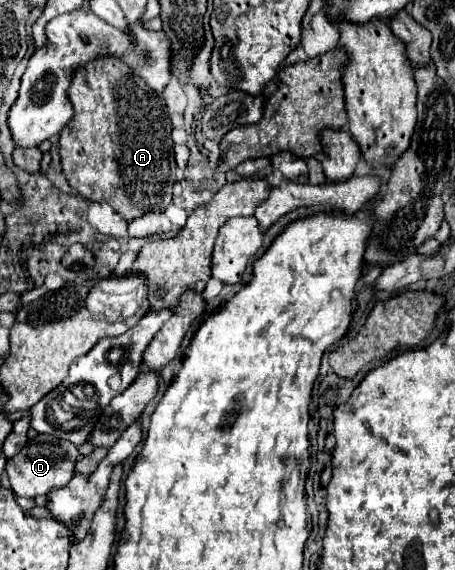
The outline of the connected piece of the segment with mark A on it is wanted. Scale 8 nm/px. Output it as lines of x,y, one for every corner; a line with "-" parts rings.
98,58
94,62
88,62
84,68
80,68
74,74
72,84
68,88
68,98
70,98
72,106
74,106
76,114
74,114
72,122
60,132
60,158
62,158
62,172
64,172
66,180
68,180
68,184
72,186
72,190
78,190
80,196
84,196
90,202
108,202
126,222
130,222
130,220
138,218
140,214
148,212
146,208
160,208
160,212
164,212
166,206
172,202
172,188
176,184
176,162
174,162
174,150
172,150
172,138
170,138
172,124
170,124
168,114
166,114
162,96
152,92
138,76
132,76
132,70
128,66
124,66
120,60
116,60
116,58

